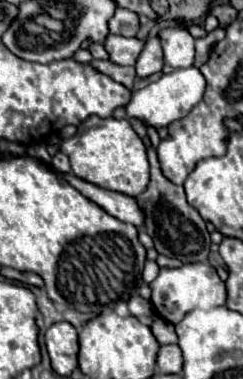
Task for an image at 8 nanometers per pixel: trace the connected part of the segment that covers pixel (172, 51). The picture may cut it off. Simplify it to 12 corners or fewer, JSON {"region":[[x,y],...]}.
{"region":[[164,28],[164,60],[172,68],[194,64],[194,38],[186,28]]}

